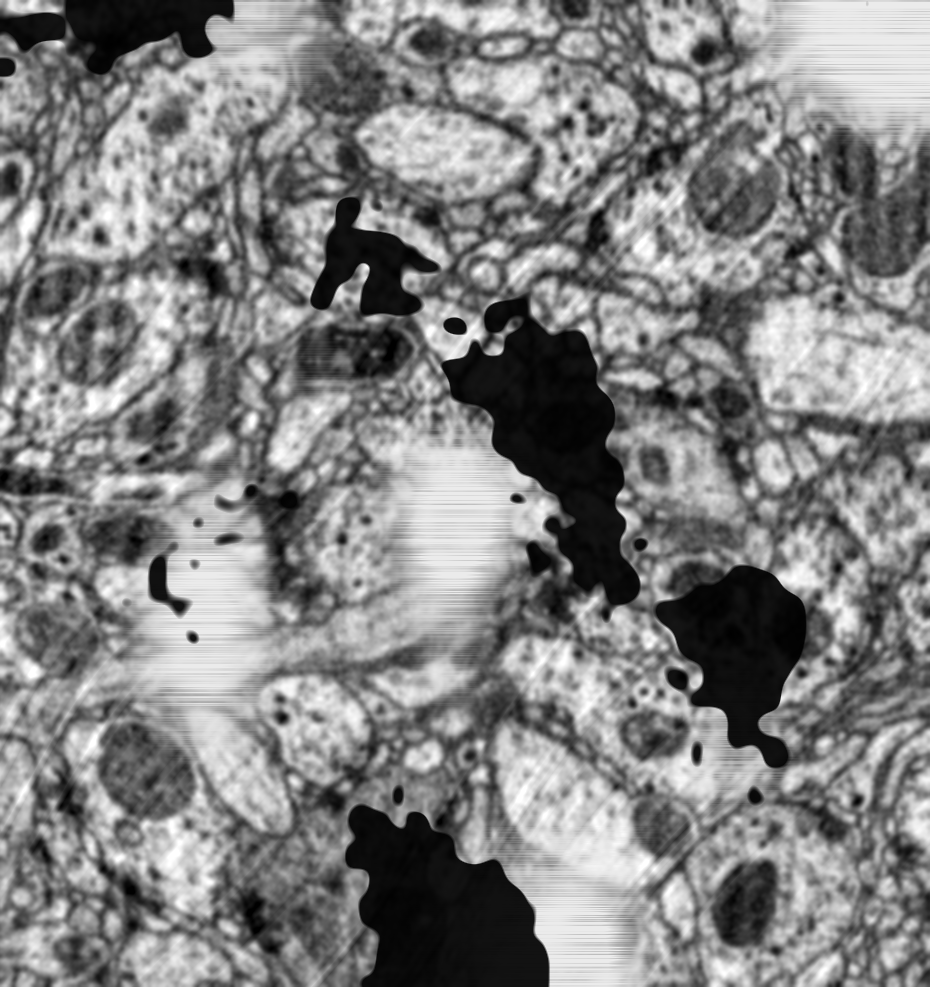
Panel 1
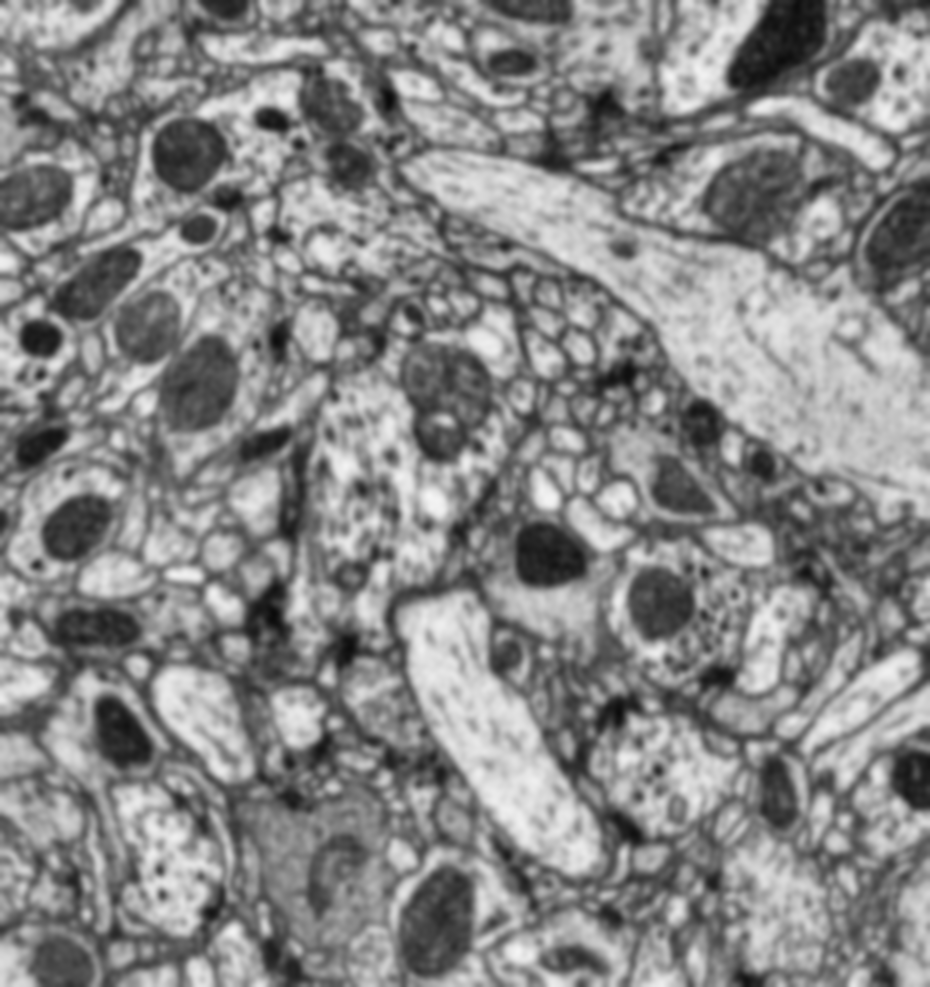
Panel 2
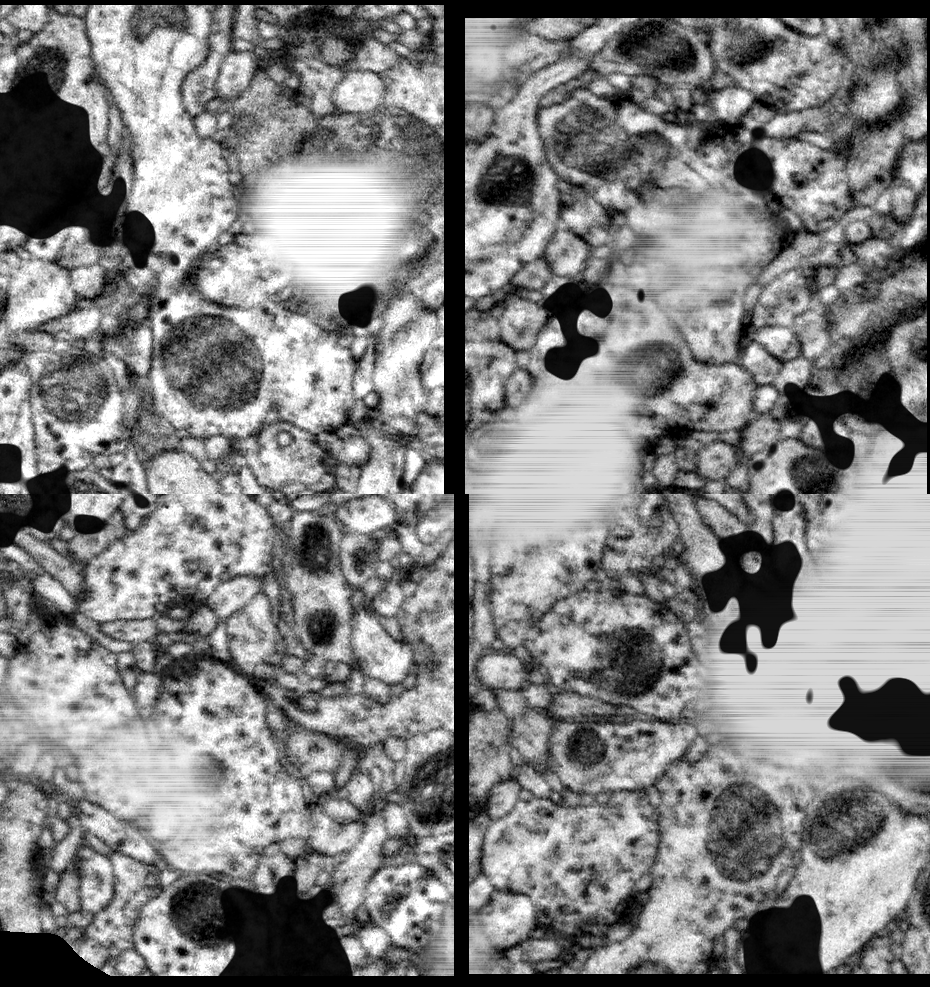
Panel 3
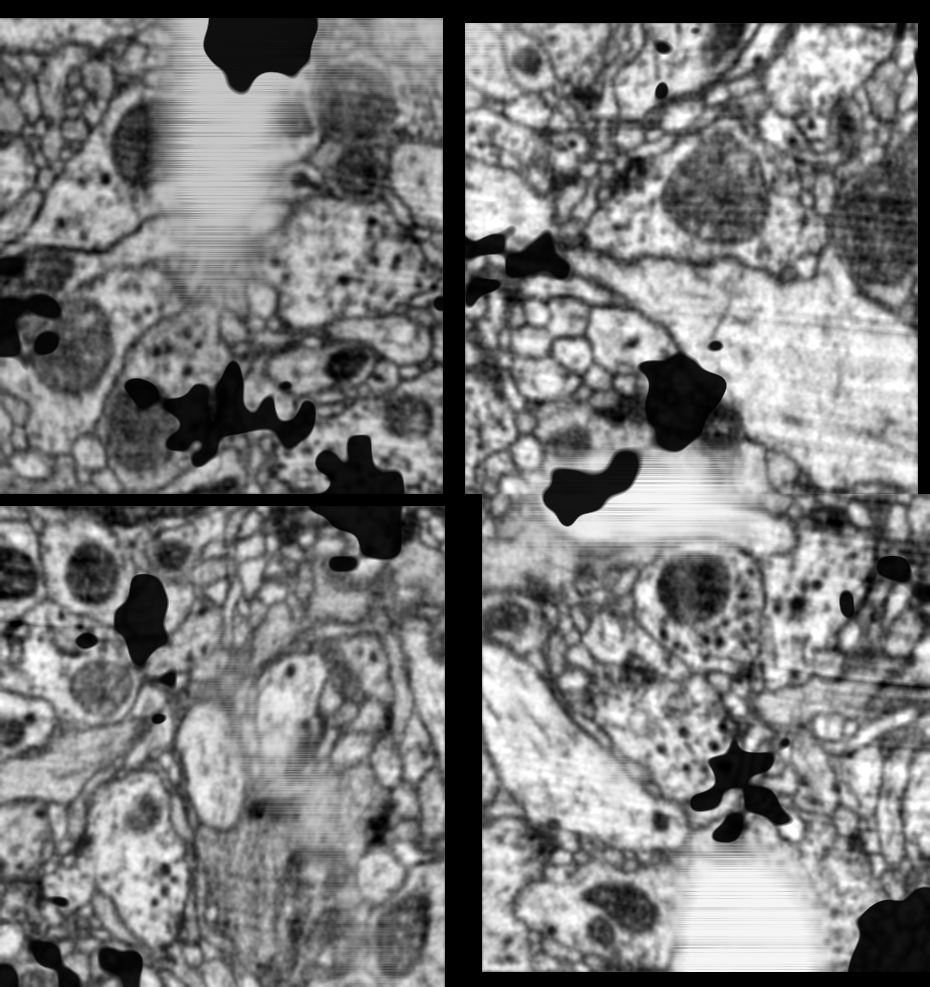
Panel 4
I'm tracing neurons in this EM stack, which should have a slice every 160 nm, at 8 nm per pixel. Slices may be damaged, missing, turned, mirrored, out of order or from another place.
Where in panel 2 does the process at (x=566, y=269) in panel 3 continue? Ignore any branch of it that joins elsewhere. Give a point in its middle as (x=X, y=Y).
(x=877, y=153)

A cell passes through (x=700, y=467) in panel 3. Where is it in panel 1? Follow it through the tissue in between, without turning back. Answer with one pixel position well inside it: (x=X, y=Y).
(x=487, y=276)

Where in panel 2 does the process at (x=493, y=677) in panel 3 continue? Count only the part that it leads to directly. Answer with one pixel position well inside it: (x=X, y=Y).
(x=732, y=443)

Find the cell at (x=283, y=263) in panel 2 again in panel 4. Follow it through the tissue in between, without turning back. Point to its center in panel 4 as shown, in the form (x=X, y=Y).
(x=263, y=299)

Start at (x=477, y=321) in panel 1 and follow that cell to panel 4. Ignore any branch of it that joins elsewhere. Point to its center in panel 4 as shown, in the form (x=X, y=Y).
(x=406, y=343)

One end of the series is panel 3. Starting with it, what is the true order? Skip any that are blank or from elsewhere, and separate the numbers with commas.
3, 1, 4, 2

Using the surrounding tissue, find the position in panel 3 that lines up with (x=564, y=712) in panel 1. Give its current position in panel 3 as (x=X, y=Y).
(x=714, y=919)

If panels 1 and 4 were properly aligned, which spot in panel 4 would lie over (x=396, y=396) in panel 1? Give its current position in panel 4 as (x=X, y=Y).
(x=348, y=409)

